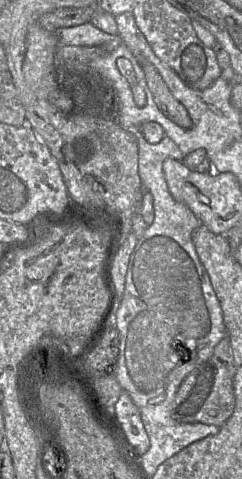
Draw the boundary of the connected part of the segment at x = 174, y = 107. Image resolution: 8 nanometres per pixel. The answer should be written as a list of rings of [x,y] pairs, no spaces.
[[[150,62],[139,64],[143,69],[147,86],[159,110],[181,128],[190,129],[193,123],[188,111],[173,97],[154,65]]]

